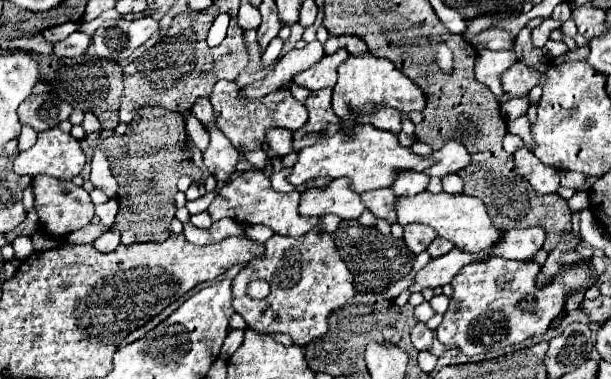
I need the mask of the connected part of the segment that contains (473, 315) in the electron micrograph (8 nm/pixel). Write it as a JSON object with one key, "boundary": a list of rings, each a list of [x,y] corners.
{"boundary":[[[492,257],[460,269],[452,279],[452,297],[436,337],[444,345],[458,347],[464,355],[504,353],[526,339],[540,337],[548,331],[566,303],[566,297],[586,287],[594,279],[592,263],[586,259],[566,263],[544,287],[538,287],[538,265],[532,261],[508,261]]]}

